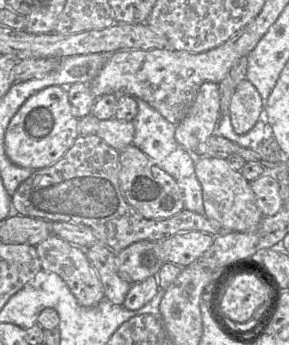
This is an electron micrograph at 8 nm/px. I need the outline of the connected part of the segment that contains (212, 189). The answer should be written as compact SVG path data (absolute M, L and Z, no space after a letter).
M195 157L195 173L202 186L204 215L218 222L223 231L249 232L254 230L263 215L257 206L250 182L241 171L233 169L227 159Z

